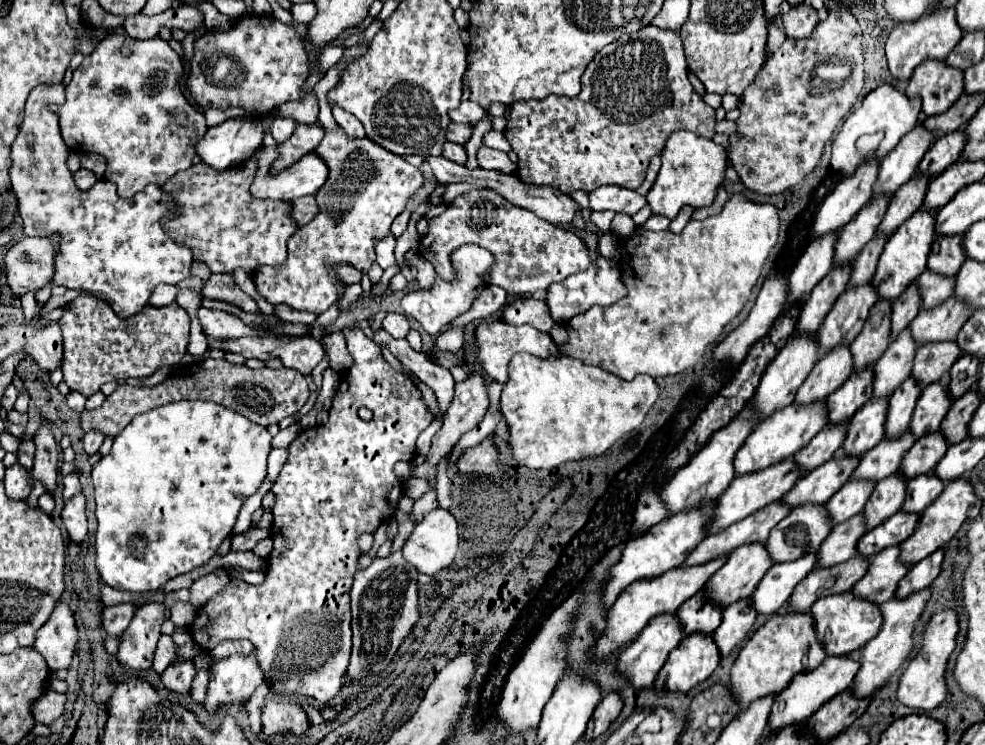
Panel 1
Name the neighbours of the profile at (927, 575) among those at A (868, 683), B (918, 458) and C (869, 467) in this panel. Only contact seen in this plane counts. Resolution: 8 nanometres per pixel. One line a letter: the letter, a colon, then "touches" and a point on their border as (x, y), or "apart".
A: touches (912, 594)
B: apart
C: apart

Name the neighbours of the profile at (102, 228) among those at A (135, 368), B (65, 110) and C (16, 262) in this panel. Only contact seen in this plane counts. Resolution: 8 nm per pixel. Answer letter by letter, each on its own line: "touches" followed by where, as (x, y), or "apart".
A: touches (114, 310)
B: touches (57, 119)
C: touches (57, 249)

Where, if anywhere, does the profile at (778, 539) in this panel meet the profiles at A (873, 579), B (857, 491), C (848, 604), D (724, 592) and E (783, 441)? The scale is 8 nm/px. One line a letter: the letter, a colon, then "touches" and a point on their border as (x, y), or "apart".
A: apart
B: touches (827, 517)
C: apart
D: touches (768, 553)
E: apart

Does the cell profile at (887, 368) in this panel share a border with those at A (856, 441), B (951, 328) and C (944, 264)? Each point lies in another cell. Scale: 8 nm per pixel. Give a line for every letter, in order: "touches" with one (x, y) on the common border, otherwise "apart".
A: touches (878, 399)
B: touches (912, 337)
C: apart

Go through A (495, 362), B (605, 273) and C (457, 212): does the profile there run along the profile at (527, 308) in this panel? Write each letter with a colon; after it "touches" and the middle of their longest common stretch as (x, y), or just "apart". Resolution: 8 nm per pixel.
A: touches (524, 324)
B: touches (550, 312)
C: touches (521, 295)

